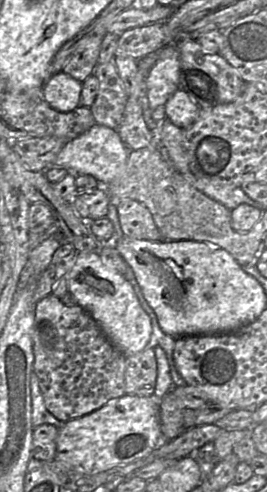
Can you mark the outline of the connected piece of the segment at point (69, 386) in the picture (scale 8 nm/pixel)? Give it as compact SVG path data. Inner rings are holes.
M48 295L35 305L33 371L38 376L47 410L68 422L90 414L125 393L126 357L80 306L66 306Z

